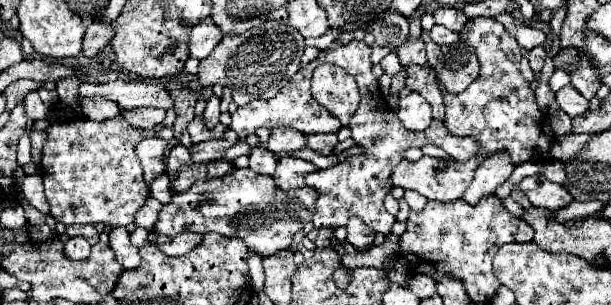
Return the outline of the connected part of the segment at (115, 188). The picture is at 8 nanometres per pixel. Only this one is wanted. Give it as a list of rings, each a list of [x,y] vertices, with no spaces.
[[[48,116],[52,126],[46,130],[48,138],[42,148],[42,178],[44,178],[44,194],[50,206],[50,216],[56,222],[66,226],[70,224],[106,224],[110,228],[128,226],[134,220],[134,214],[140,206],[144,206],[148,198],[148,188],[142,180],[142,166],[138,156],[134,154],[134,146],[142,140],[140,132],[134,130],[126,120],[108,120],[108,122],[92,122],[92,120],[72,120],[72,122],[56,122],[54,116]]]

